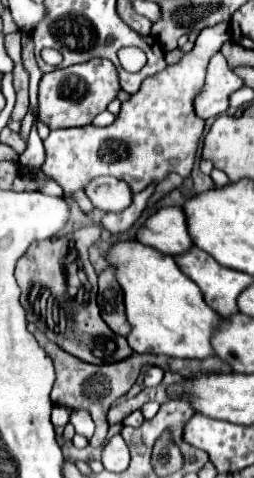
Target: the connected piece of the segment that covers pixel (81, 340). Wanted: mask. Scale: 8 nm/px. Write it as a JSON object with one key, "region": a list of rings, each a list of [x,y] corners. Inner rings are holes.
{"region":[[[92,225],[92,227],[84,227],[80,231],[74,231],[74,233],[68,233],[60,239],[38,241],[36,245],[32,245],[28,249],[28,253],[24,253],[24,257],[18,259],[18,265],[16,265],[16,279],[22,289],[20,303],[24,305],[24,309],[28,313],[28,321],[36,323],[36,327],[40,331],[44,331],[46,337],[50,341],[54,341],[56,345],[60,345],[66,353],[70,353],[86,363],[94,363],[94,365],[118,363],[134,353],[132,347],[128,345],[126,337],[116,335],[108,325],[104,325],[104,319],[100,317],[100,309],[96,303],[98,275],[96,275],[92,263],[88,261],[88,247],[100,237],[100,231],[102,231],[100,225]],[[68,265],[76,267],[74,275],[70,275]],[[36,287],[50,291],[50,297],[58,305],[58,313],[66,317],[66,321],[70,323],[70,329],[64,331],[62,327],[56,327],[56,325],[50,327],[46,323],[46,319],[34,311],[32,291]]]}

